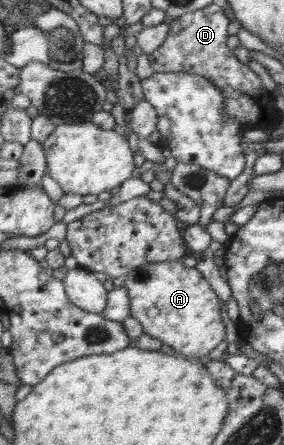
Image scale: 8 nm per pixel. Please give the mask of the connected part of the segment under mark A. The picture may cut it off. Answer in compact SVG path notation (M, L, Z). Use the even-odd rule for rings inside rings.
M182 261L144 264L125 275L124 287L130 298L130 315L142 324L144 334L172 347L178 355L199 359L209 355L225 339L220 298L195 267L186 266Z

